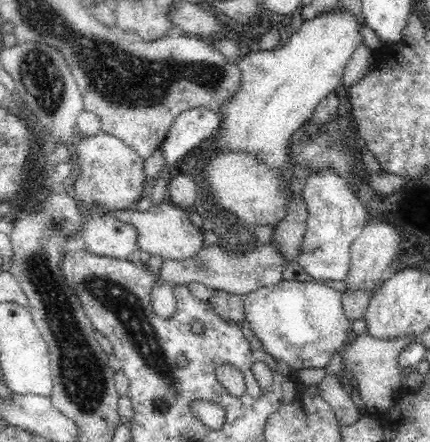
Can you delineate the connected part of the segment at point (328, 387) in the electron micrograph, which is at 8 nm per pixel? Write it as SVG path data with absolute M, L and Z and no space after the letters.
M327 374L318 386L319 397L333 410L337 420L346 425L351 425L359 419L359 413L356 411L353 401L351 401L349 390L346 389L340 377Z

